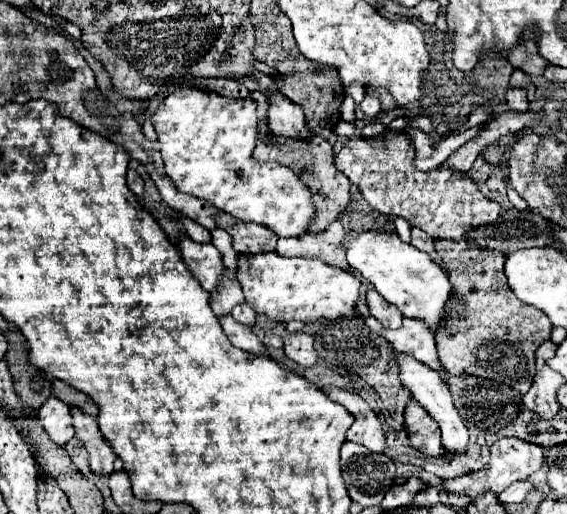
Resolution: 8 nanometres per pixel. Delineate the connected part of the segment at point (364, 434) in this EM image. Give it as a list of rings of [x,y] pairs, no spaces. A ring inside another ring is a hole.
[[[323,387],[323,391],[329,399],[333,399],[335,403],[341,403],[349,413],[353,413],[355,421],[347,431],[347,439],[367,447],[369,451],[385,453],[387,437],[377,413],[369,407],[369,403],[361,399],[357,393],[351,393],[339,387]]]

